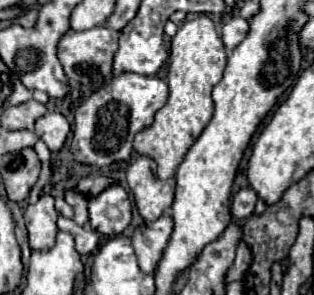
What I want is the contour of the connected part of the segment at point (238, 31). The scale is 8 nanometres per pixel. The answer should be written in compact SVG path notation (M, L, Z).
M241 16L227 18L227 22L221 28L221 38L223 38L227 54L245 38L247 30L249 30L249 22L245 18L241 18Z

